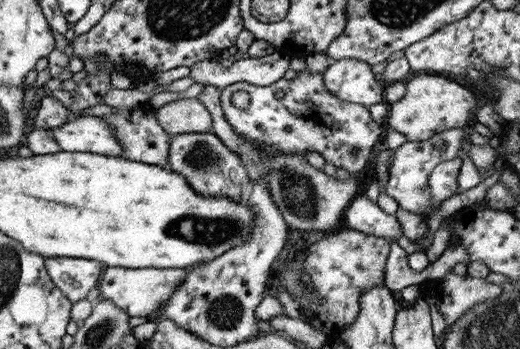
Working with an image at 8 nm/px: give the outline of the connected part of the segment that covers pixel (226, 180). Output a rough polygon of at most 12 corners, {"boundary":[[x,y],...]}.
{"boundary":[[213,132],[171,135],[167,166],[198,194],[242,198],[238,153]]}

